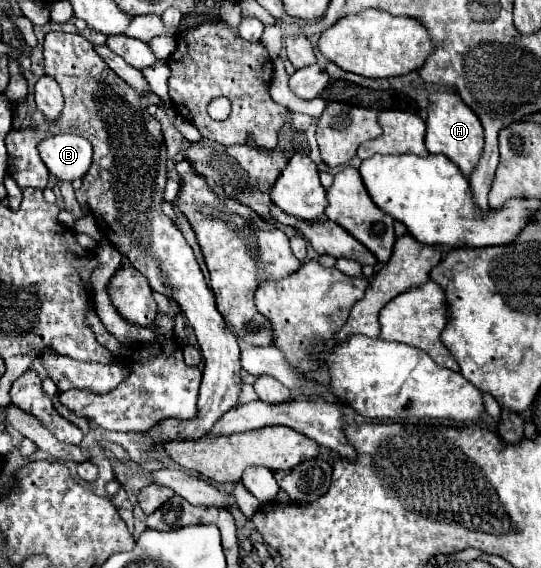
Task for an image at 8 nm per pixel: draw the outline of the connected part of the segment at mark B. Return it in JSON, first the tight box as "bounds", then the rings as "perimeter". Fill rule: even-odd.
{"bounds":[38,134,92,180],"perimeter":[[[58,134],[38,144],[40,158],[58,180],[82,178],[92,162],[92,146],[80,134]]]}

